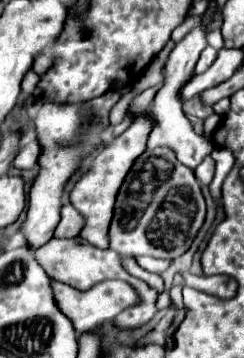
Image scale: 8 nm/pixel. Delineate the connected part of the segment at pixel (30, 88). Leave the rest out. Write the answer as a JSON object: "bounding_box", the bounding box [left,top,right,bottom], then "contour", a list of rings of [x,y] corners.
{"bounding_box":[22,70,40,100],"contour":[[[30,70],[24,76],[24,80],[22,81],[22,91],[24,94],[24,100],[34,93],[36,90],[37,84],[39,83],[40,77],[34,71]]]}

